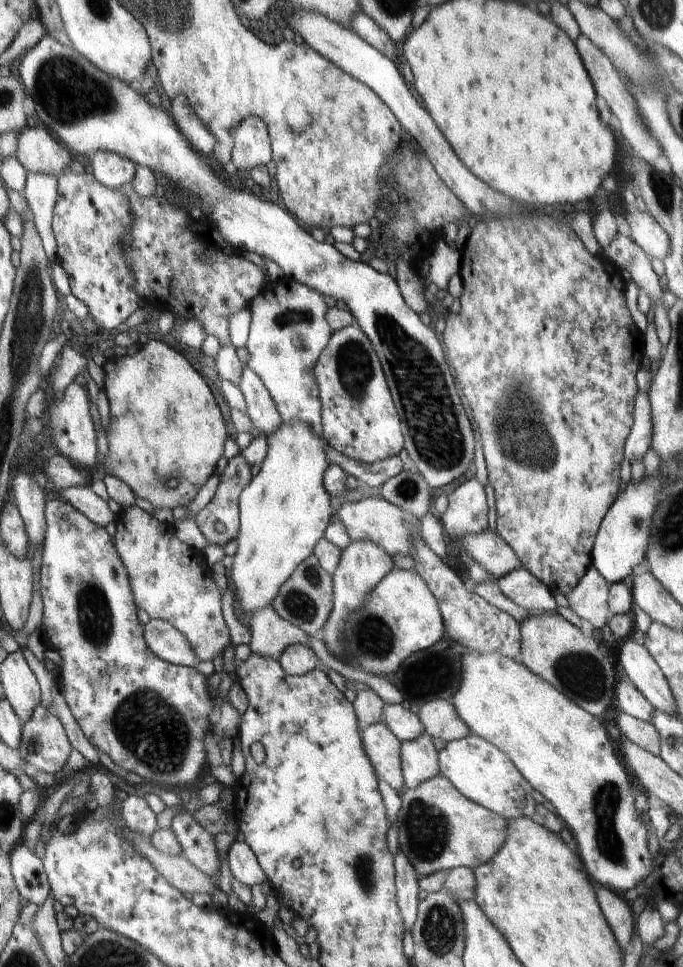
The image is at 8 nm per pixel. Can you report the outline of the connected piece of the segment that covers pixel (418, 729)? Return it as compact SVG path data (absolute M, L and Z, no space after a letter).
M384 703L382 708L383 720L386 726L401 742L412 742L422 736L424 727L420 719L400 704Z

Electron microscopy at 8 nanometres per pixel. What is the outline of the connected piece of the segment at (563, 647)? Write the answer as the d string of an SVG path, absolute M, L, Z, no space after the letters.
M558 613L532 614L519 625L520 662L582 710L601 719L608 706L615 701L616 674L608 649L599 646L592 637L586 637Z

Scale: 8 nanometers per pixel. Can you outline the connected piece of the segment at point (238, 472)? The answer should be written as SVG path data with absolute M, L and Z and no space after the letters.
M238 454L234 458L227 460L227 466L220 476L220 484L214 493L214 498L208 503L206 508L194 513L195 524L199 532L202 532L208 544L224 547L230 540L236 539L238 529L240 528L239 520L239 496L242 490L252 482L251 466Z

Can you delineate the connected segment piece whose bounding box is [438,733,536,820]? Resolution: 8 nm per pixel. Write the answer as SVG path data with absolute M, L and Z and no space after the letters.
M473 733L466 738L448 741L446 747L438 752L440 775L445 776L456 787L456 790L480 806L499 814L504 819L534 818L534 801L532 785L520 774L512 759L491 742Z

